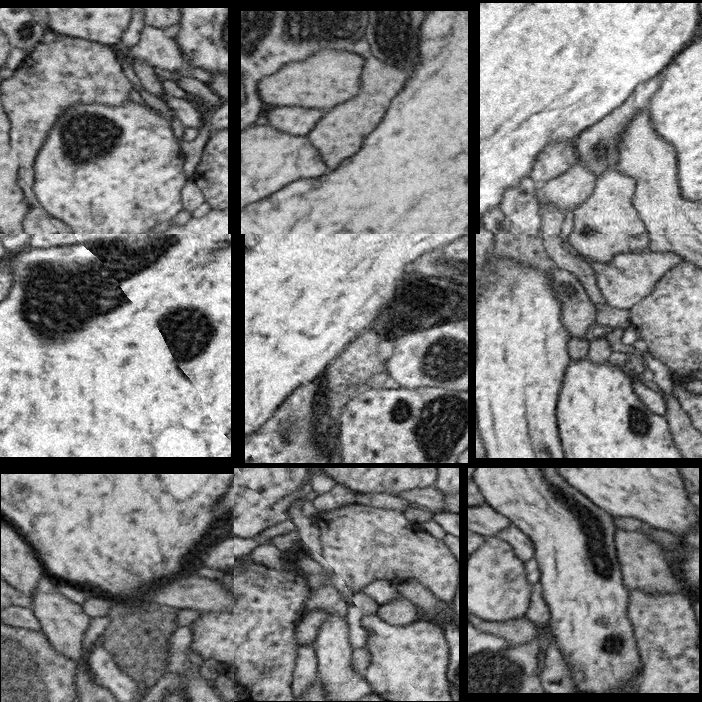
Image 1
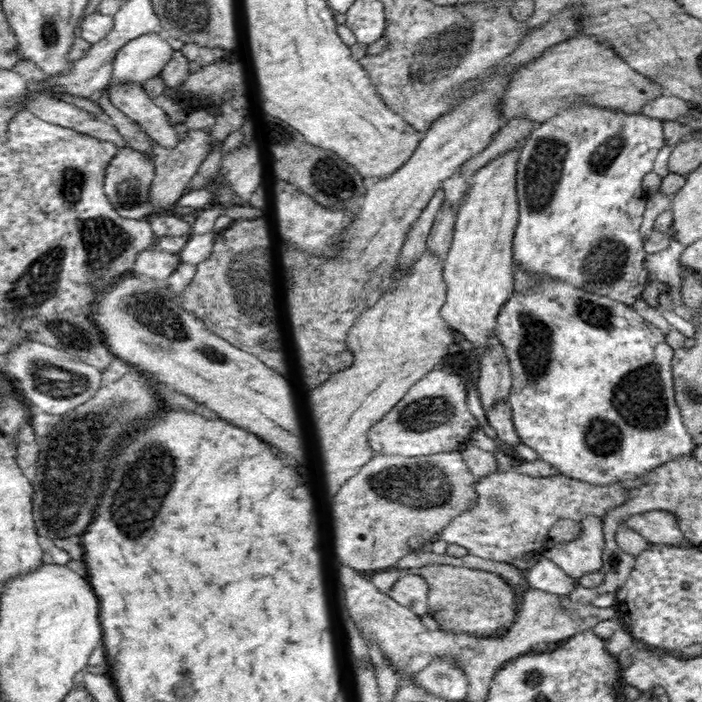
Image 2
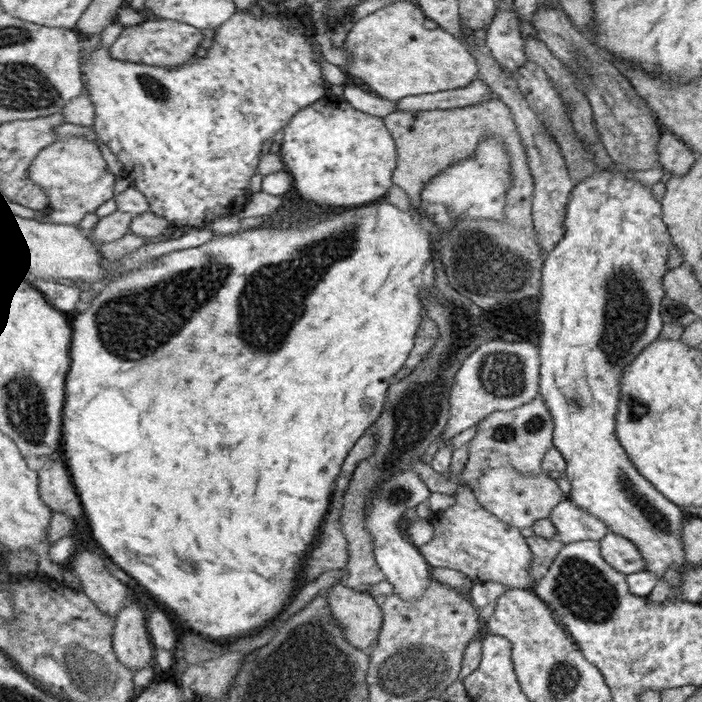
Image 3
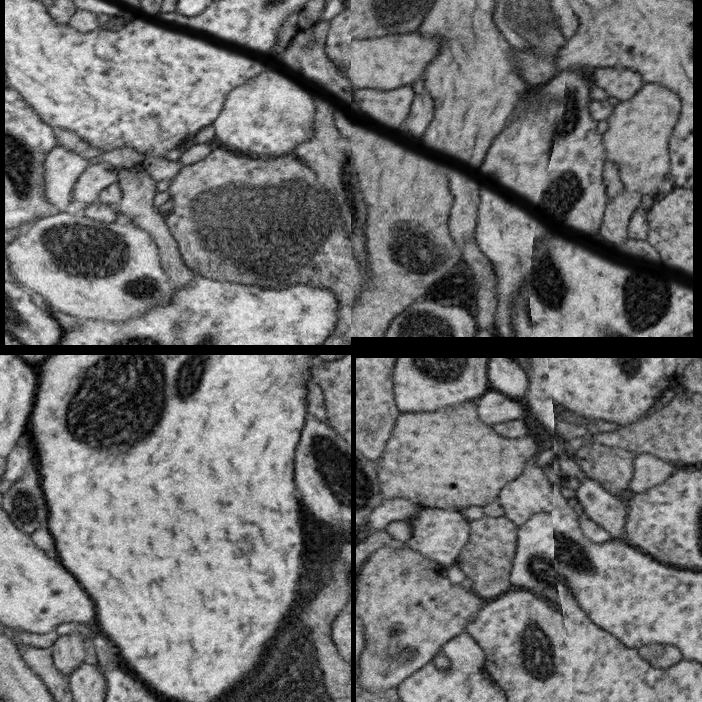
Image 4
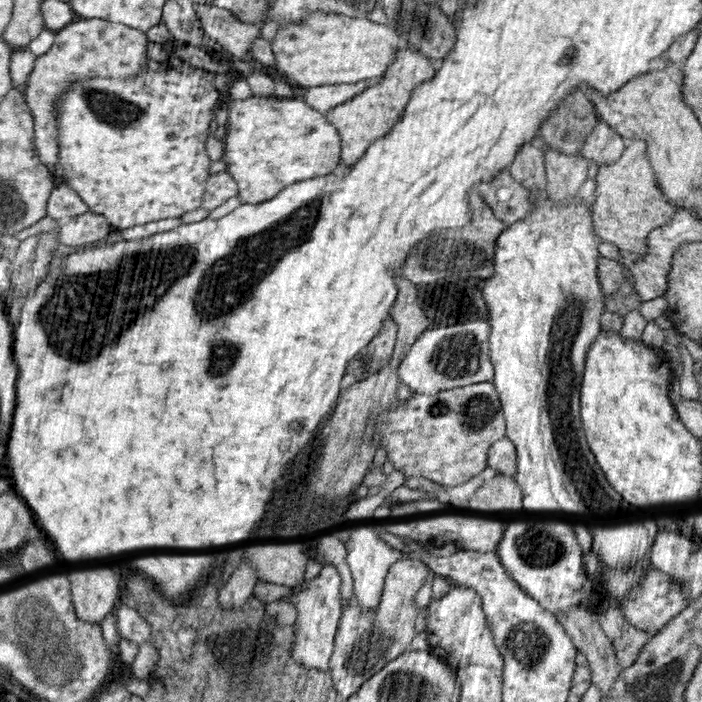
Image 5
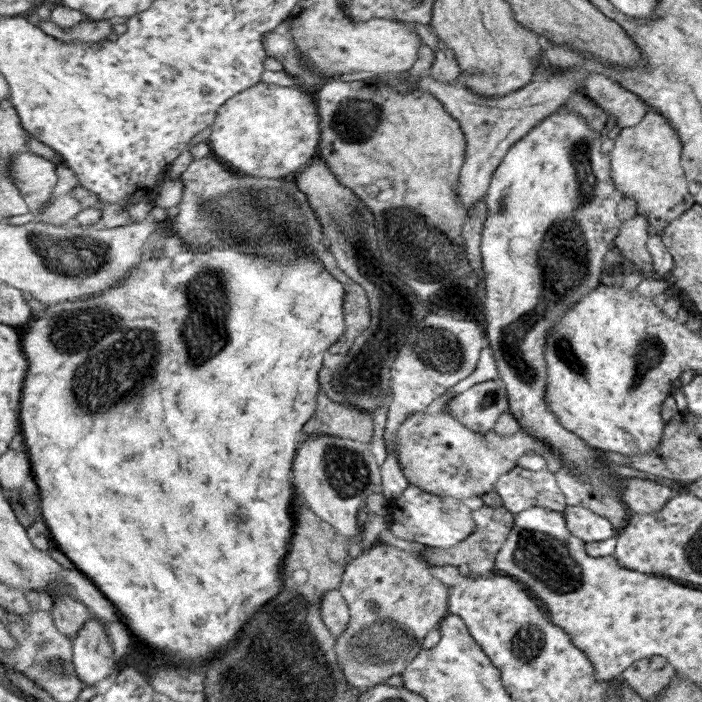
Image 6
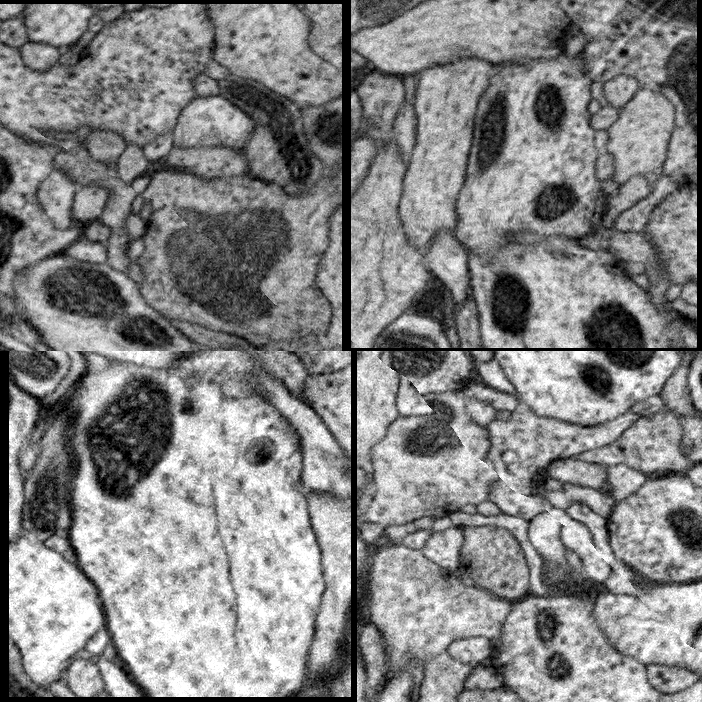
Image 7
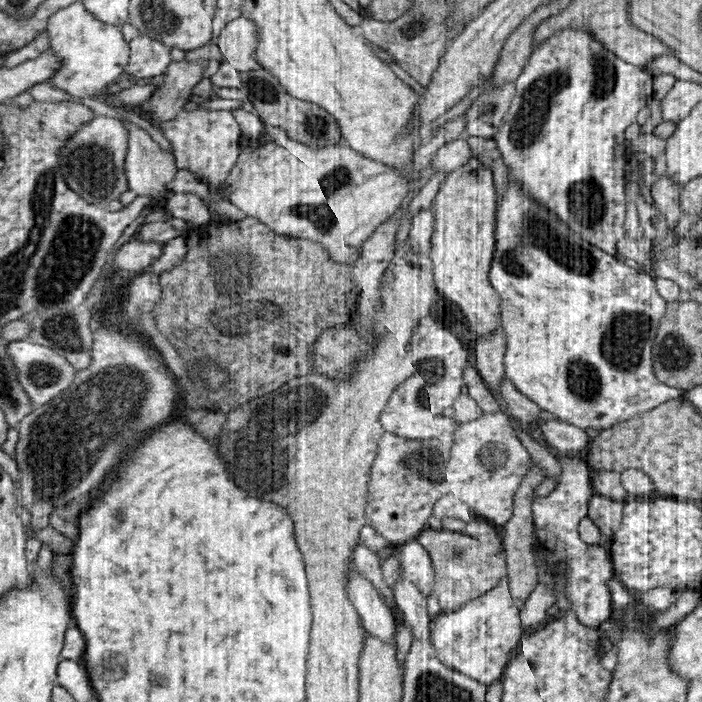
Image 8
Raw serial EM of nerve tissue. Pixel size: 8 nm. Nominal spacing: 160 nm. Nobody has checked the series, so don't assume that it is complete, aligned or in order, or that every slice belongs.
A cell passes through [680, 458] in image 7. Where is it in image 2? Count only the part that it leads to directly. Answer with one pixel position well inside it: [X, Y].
[657, 527]

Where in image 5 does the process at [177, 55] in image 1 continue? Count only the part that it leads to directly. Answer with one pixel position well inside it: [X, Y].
[180, 18]

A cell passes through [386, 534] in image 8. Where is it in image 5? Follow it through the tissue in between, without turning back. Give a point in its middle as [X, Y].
[503, 492]

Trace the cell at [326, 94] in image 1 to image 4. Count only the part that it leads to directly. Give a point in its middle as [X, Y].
[387, 63]

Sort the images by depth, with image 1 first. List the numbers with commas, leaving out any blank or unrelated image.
1, 5, 3, 6, 4, 7, 2, 8

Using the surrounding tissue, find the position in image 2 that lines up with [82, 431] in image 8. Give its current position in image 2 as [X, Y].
[103, 443]

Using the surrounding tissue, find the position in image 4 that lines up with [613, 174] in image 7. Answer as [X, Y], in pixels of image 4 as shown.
[623, 166]

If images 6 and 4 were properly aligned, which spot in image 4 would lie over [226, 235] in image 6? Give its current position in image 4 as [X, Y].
[237, 229]

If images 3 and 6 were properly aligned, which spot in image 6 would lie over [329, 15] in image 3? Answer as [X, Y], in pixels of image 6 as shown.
[257, 1]

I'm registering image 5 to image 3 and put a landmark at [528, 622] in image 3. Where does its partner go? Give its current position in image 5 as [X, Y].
[485, 576]

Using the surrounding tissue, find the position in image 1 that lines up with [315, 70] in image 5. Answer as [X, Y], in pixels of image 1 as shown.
[295, 90]

